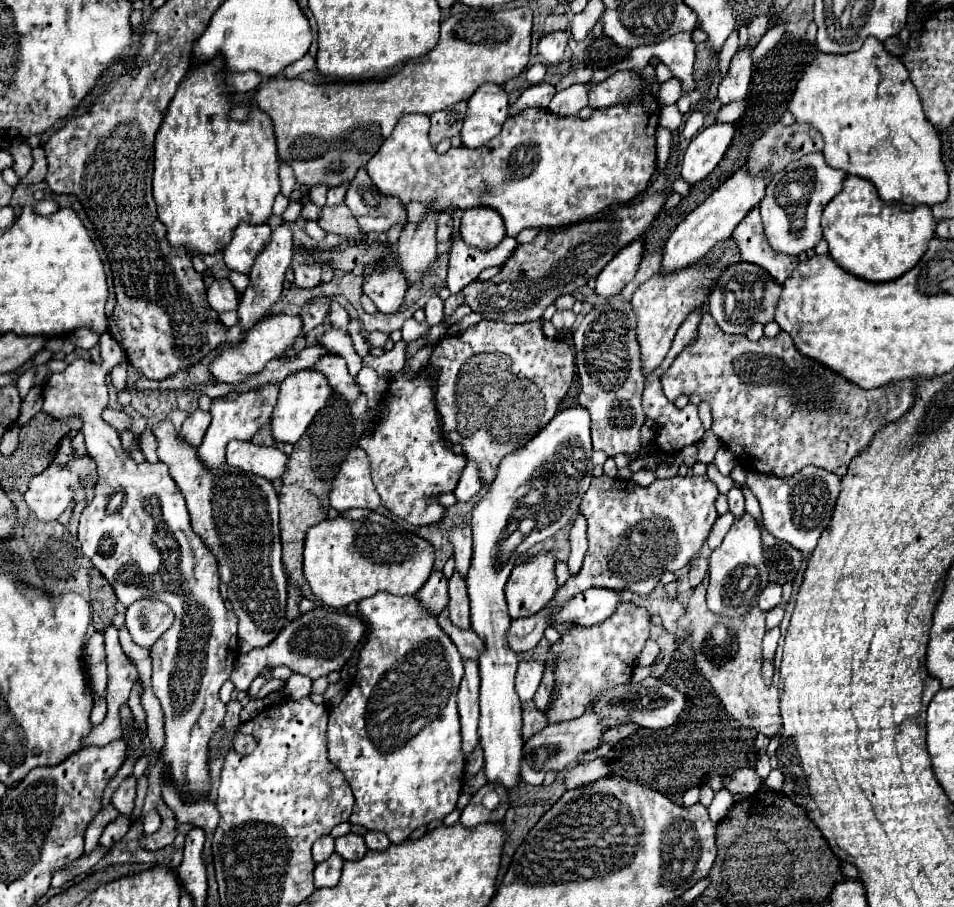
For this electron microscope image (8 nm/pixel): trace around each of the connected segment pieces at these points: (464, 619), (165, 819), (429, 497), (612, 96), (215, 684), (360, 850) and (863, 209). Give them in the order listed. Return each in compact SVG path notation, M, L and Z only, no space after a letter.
M454 569L454 575L448 583L448 593L450 593L450 603L448 603L448 609L450 609L450 619L456 627L460 629L470 629L470 607L468 607L468 593L464 589L464 579L460 577L460 573L456 573Z
M164 803L156 805L156 811L162 817L162 825L160 825L160 829L156 833L140 837L140 845L146 851L158 851L162 847L168 847L168 845L174 843L174 837L176 837L176 825L178 825L178 821L176 821L174 811L168 805L164 805Z
M430 369L414 377L402 371L392 375L382 403L386 405L384 415L376 421L370 437L364 435L358 441L358 447L368 451L372 481L380 493L382 507L406 519L410 525L434 525L446 515L446 507L438 503L438 495L454 491L466 457L446 447L434 403Z
M620 71L608 77L602 83L586 83L588 87L588 105L598 109L598 107L608 107L618 101L634 99L640 95L640 75L634 71Z
M74 359L66 371L54 373L44 387L44 411L56 419L66 419L70 415L82 415L84 427L82 433L86 437L86 449L92 461L98 467L98 481L94 499L82 511L78 525L78 541L82 545L84 557L92 561L92 565L110 581L116 591L120 603L130 605L136 599L152 597L164 601L174 611L174 623L168 629L168 635L162 635L154 647L152 655L152 689L160 699L166 721L166 743L162 749L164 765L170 767L172 777L178 783L178 789L186 789L196 801L208 797L210 789L210 769L208 769L208 741L220 727L226 707L218 697L224 681L230 679L234 661L238 657L238 621L234 611L224 607L224 601L218 591L218 561L212 551L204 545L204 541L192 531L190 513L186 509L184 497L178 491L174 479L168 473L168 467L158 463L136 463L130 459L128 451L122 447L116 429L106 425L100 419L102 409L108 405L108 385L106 371L86 359Z
M348 833L348 835L336 839L336 853L338 853L344 861L358 861L360 857L364 857L366 851L368 851L368 849L366 849L364 839L362 839L360 835Z
M848 175L844 181L842 193L838 193L822 213L822 235L828 243L828 251L832 259L848 273L860 277L868 283L888 283L896 277L902 277L908 269L912 269L920 257L926 253L930 239L934 237L936 219L932 217L930 207L906 207L902 209L900 203L882 201L876 193L876 187L856 175Z

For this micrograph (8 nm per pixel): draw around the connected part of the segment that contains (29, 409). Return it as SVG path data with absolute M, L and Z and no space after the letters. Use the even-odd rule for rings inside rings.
M32 387L30 393L26 395L26 399L22 401L22 411L20 411L20 417L16 421L18 427L24 427L40 409L42 409L42 389Z

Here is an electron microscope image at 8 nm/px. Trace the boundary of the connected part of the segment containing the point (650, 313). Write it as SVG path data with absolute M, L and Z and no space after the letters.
M730 237L728 241L720 241L720 245L716 245L716 249L712 249L712 253L708 253L708 257L704 257L704 261L700 261L700 265L692 265L692 269L684 269L684 273L672 273L672 277L660 277L654 275L650 277L644 285L640 285L632 297L632 305L638 317L638 343L642 349L642 361L644 361L644 373L652 373L662 359L666 357L672 341L674 341L674 333L676 329L682 325L684 317L698 307L704 307L704 299L708 295L710 285L714 283L714 279L720 277L720 273L726 269L726 265L734 265L738 263L740 257L740 249L736 245L736 241Z

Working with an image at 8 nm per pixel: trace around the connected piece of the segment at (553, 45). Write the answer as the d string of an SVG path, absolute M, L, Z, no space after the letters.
M554 31L548 33L540 39L538 43L538 53L544 57L546 63L556 65L562 61L564 49L566 49L566 41L568 41L568 33L566 31Z

